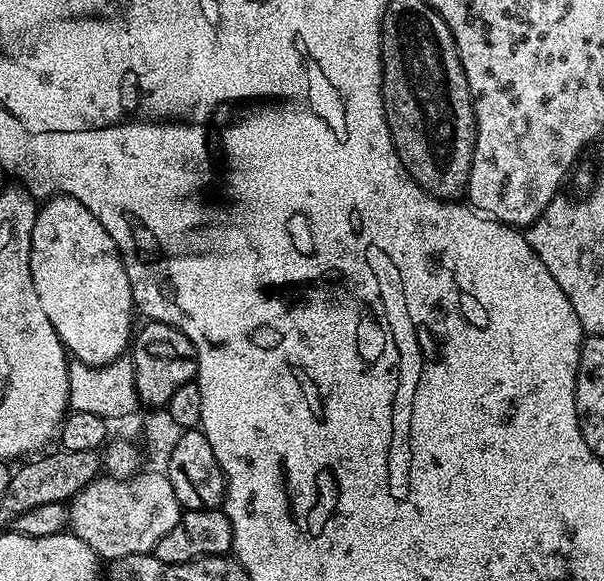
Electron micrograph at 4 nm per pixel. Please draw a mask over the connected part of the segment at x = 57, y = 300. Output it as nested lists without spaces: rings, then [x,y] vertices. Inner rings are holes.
[[[54,195],[51,199],[43,200],[39,204],[34,221],[34,229],[30,237],[30,277],[34,281],[34,290],[38,293],[38,301],[42,305],[42,310],[46,312],[46,317],[50,320],[50,325],[54,325],[54,333],[62,341],[65,352],[75,362],[84,363],[87,367],[101,367],[107,363],[113,363],[115,359],[121,358],[129,350],[134,338],[134,326],[132,327],[132,315],[134,316],[134,304],[132,302],[132,290],[130,289],[130,277],[126,277],[126,267],[120,256],[118,245],[114,245],[114,237],[102,229],[102,221],[82,205],[72,195]]]

